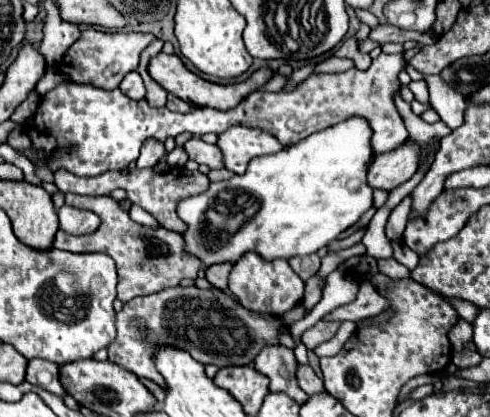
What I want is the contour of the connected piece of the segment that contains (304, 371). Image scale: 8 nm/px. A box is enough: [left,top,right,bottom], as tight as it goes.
[295,365,323,395]

